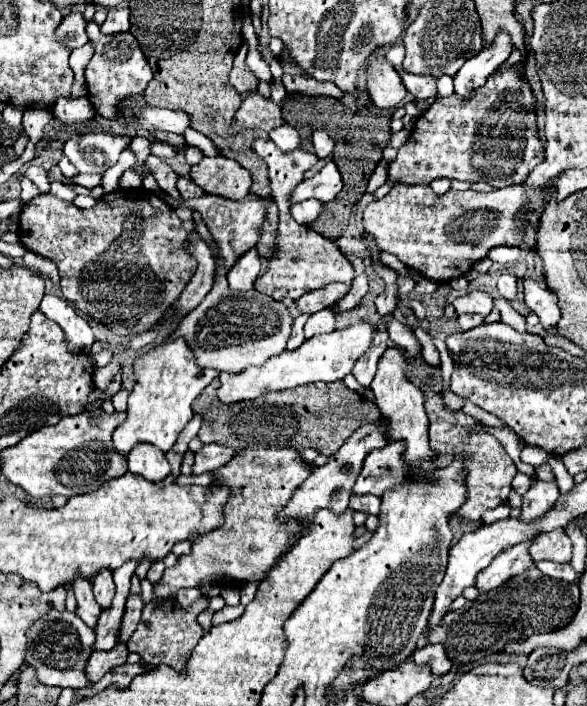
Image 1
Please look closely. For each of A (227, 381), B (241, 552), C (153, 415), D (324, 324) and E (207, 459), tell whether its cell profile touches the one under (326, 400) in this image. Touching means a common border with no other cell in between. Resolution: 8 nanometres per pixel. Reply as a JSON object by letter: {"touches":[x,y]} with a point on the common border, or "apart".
{"A":{"touches":[269,392]},"B":{"touches":[269,447]},"C":{"touches":[205,386]},"D":"apart","E":{"touches":[222,444]}}

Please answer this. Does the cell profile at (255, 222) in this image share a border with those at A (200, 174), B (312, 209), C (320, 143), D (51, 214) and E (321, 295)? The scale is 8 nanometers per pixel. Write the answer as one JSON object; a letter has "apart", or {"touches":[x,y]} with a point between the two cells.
{"A":{"touches":[226,197]},"B":"apart","C":"apart","D":{"touches":[166,202]},"E":"apart"}

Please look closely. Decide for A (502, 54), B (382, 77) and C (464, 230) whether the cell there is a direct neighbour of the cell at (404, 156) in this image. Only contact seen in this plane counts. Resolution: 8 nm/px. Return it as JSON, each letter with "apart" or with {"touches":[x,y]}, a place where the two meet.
{"A":{"touches":[476,91]},"B":"apart","C":{"touches":[411,184]}}

